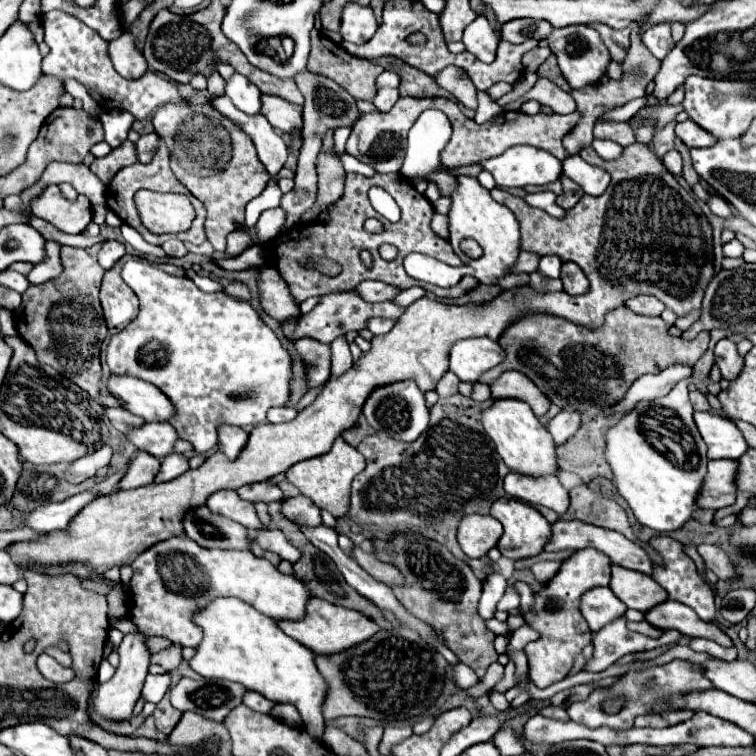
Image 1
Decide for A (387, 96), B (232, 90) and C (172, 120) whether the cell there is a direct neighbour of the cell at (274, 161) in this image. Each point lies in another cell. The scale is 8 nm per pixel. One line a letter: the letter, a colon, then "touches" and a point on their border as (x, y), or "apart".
A: apart
B: touches (239, 108)
C: touches (256, 151)

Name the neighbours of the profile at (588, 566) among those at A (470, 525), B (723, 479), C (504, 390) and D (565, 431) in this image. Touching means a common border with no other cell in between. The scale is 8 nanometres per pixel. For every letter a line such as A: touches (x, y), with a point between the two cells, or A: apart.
A: apart
B: apart
C: apart
D: apart

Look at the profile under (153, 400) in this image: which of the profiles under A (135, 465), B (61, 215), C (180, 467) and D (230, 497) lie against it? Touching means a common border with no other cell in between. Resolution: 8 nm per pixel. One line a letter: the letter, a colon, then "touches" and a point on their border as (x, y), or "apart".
A: apart
B: apart
C: apart
D: apart

